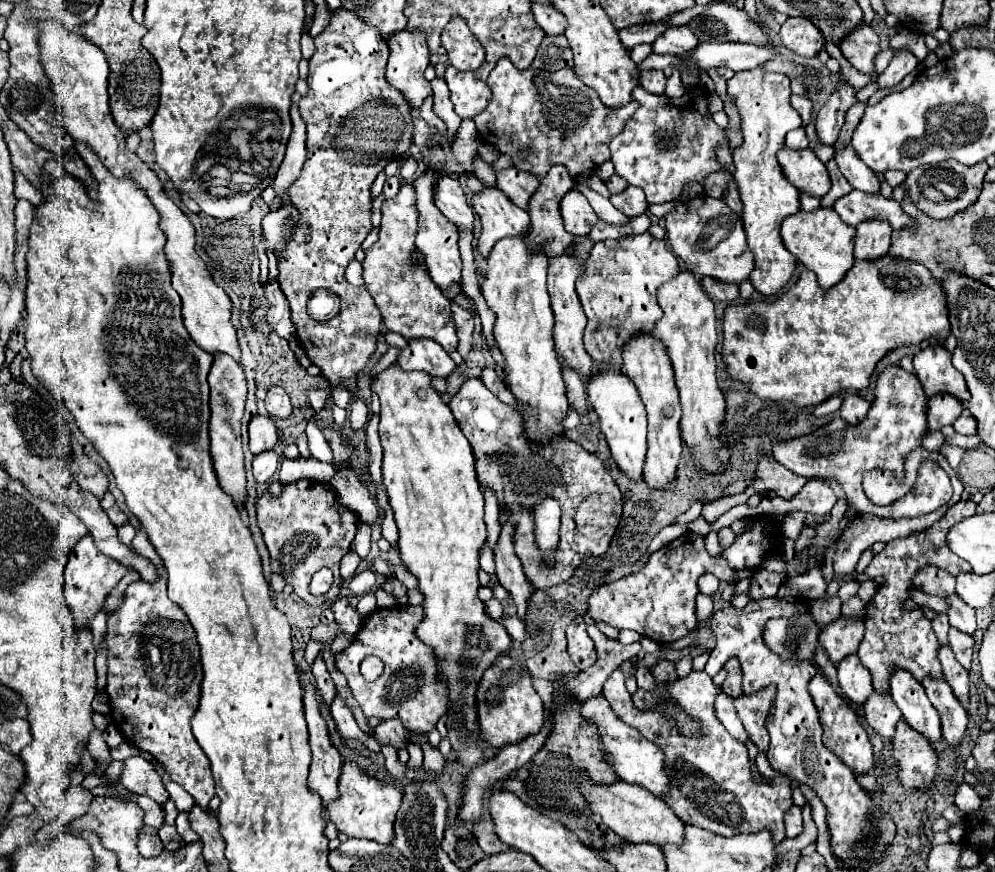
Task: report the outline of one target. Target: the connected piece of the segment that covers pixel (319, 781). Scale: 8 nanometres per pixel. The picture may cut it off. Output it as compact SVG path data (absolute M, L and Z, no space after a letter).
M301 676L301 680L305 688L303 702L305 702L305 718L307 718L307 728L309 728L309 744L313 750L309 788L321 796L323 808L327 808L329 802L339 798L337 782L341 776L341 756L331 746L327 726L319 712L319 702L317 702L317 694L313 686L307 682L305 676Z

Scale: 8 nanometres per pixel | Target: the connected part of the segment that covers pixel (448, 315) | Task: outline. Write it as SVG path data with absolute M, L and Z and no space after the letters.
M401 184L399 194L393 200L383 202L383 220L379 240L367 250L363 260L365 288L373 296L381 310L387 330L403 334L407 340L431 338L439 342L447 352L457 350L457 328L451 312L451 300L443 296L439 286L429 278L429 270L421 266L415 256L415 232L417 232L417 206L413 198L413 184Z

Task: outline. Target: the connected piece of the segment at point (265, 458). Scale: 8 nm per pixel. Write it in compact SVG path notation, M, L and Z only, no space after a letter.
M267 450L253 460L253 476L259 484L271 482L279 470L279 458L273 450Z

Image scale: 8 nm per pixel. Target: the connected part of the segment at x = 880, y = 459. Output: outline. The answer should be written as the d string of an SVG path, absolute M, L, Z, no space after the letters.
M893 364L879 374L875 400L865 420L861 420L857 426L851 426L839 416L813 434L801 436L793 442L773 444L773 456L779 464L799 476L837 480L847 494L849 504L857 508L857 514L868 513L887 518L891 516L891 505L874 504L865 496L863 476L871 470L889 470L895 478L905 478L905 458L915 448L921 448L923 436L929 430L925 408L927 396L917 374L911 374L899 364Z

